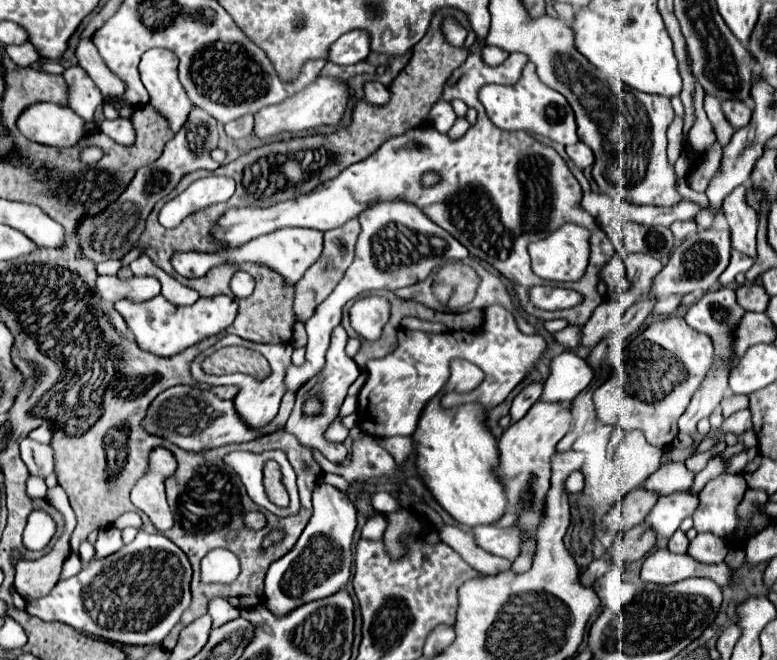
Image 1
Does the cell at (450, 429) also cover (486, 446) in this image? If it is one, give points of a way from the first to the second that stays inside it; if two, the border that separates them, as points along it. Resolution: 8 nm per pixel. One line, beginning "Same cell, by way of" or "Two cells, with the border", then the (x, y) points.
Same cell, by way of (468, 431)

